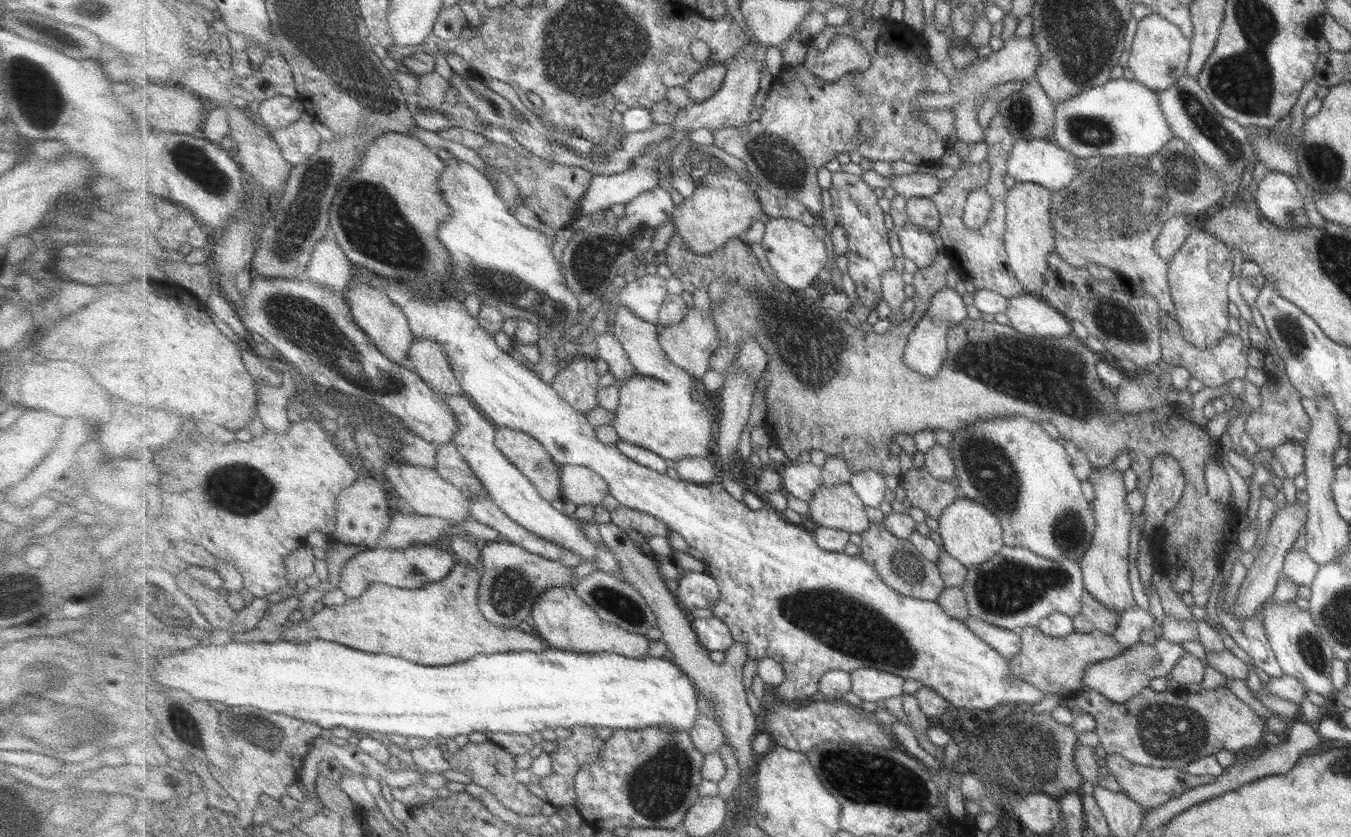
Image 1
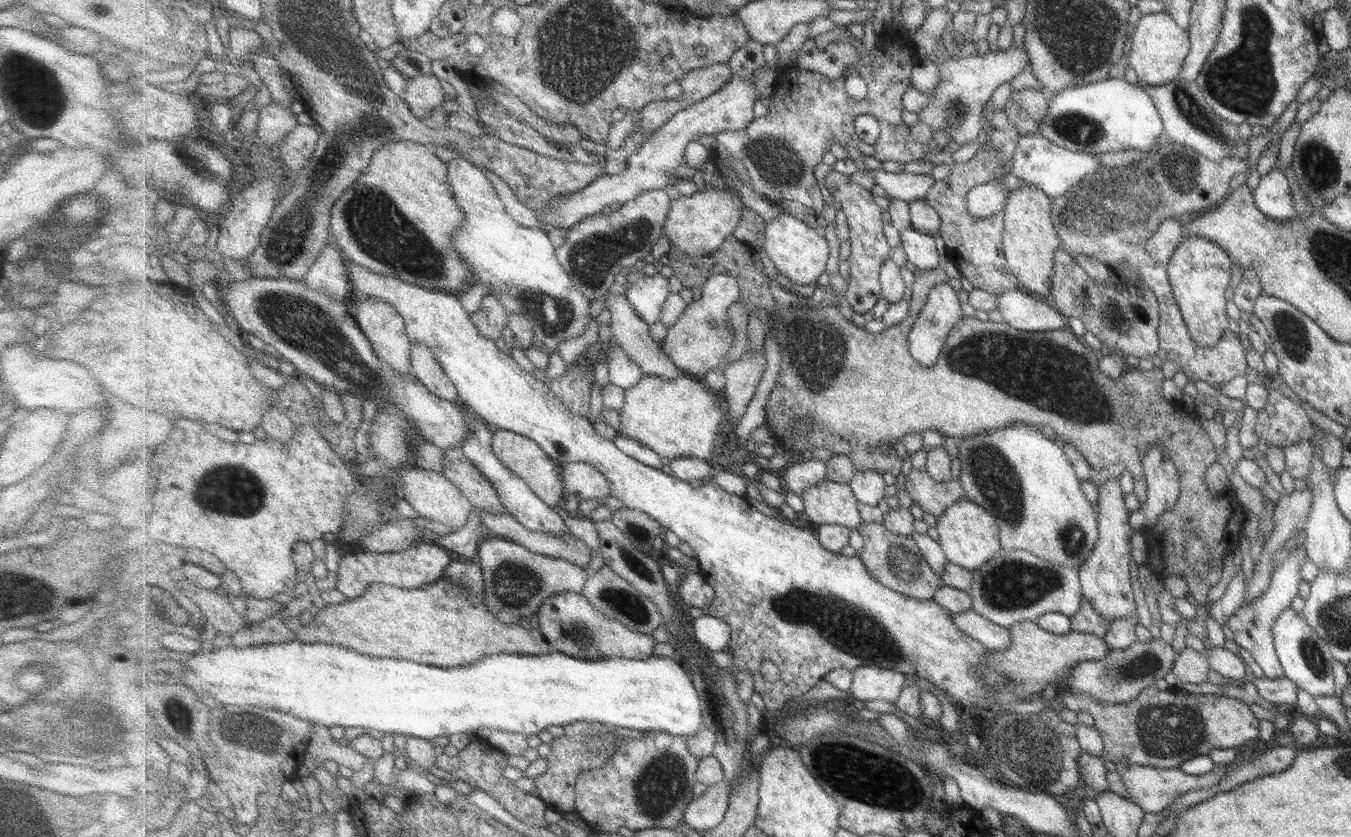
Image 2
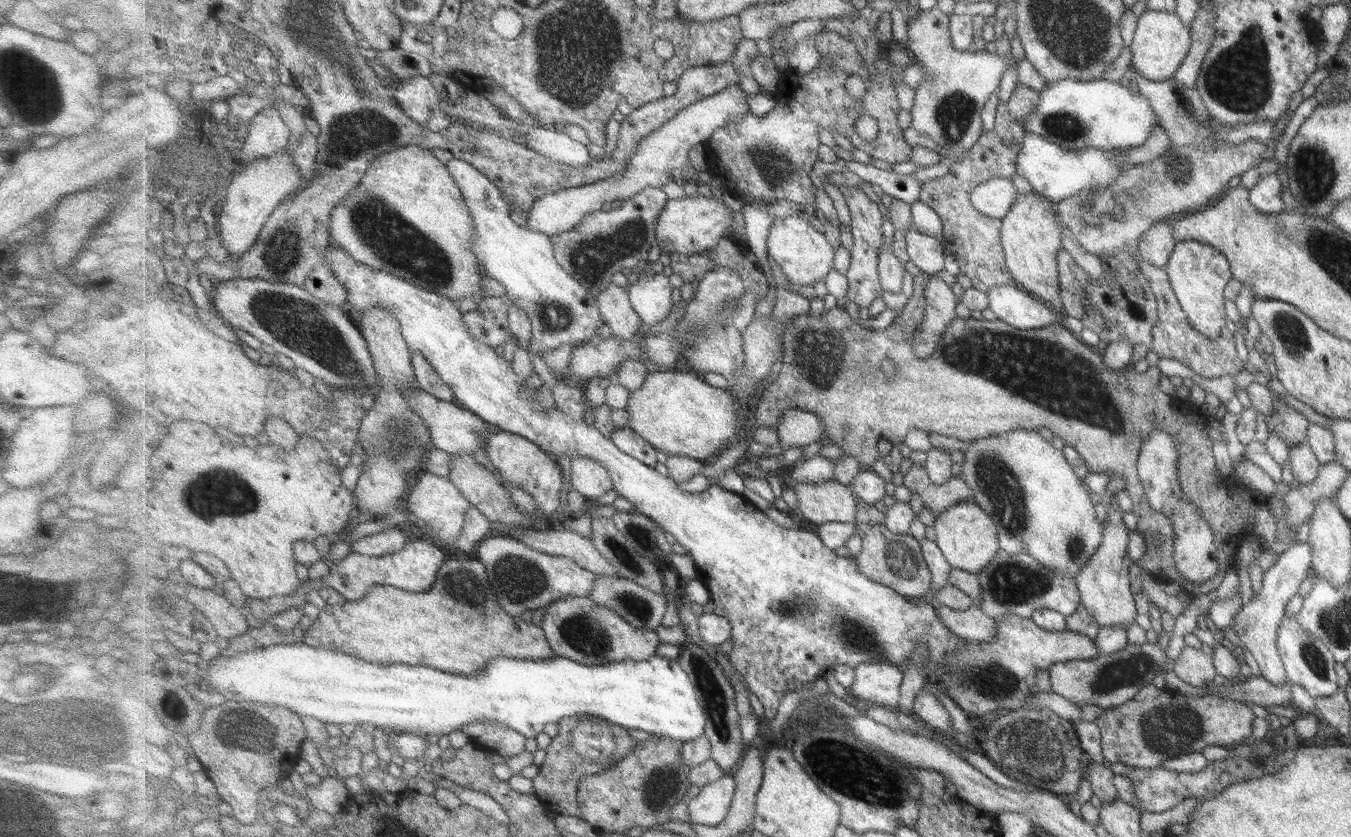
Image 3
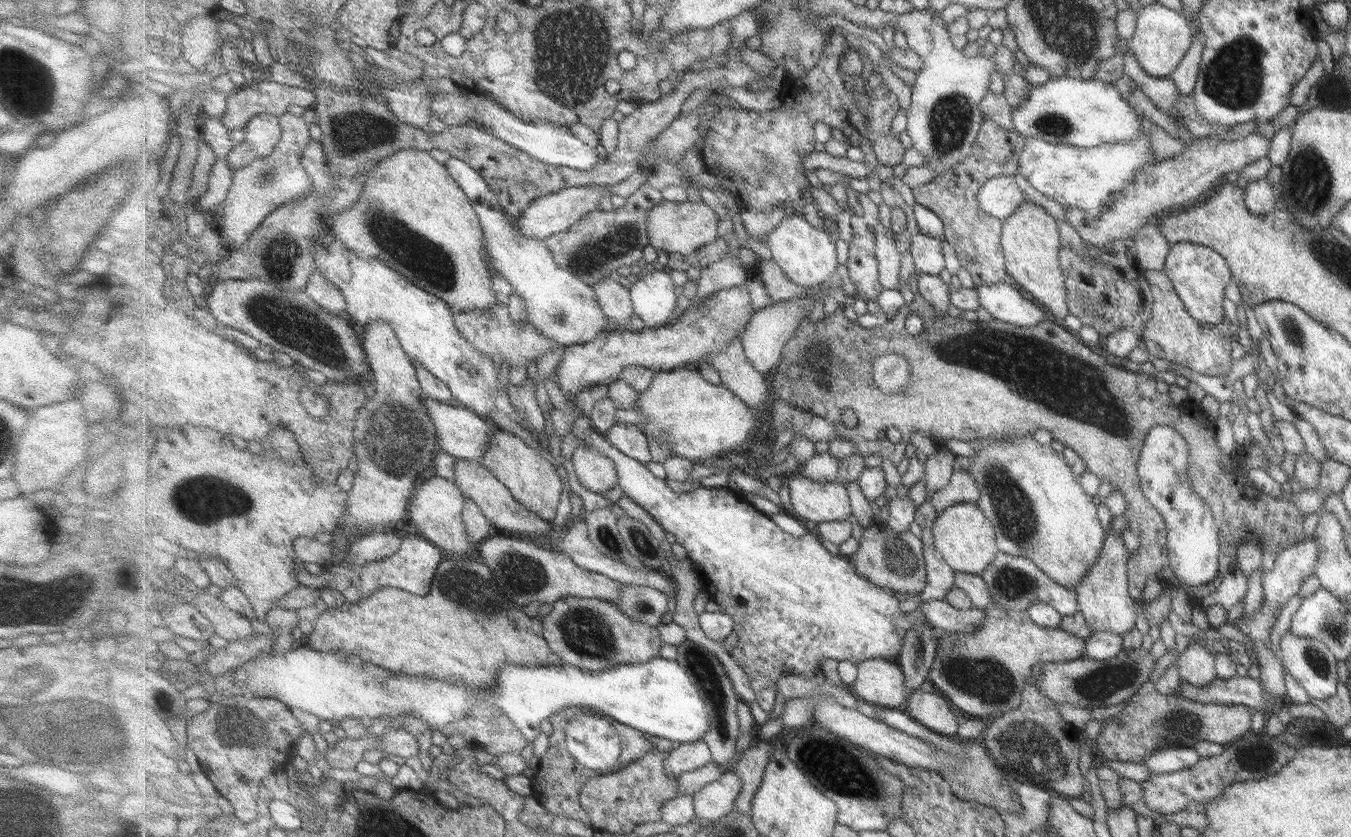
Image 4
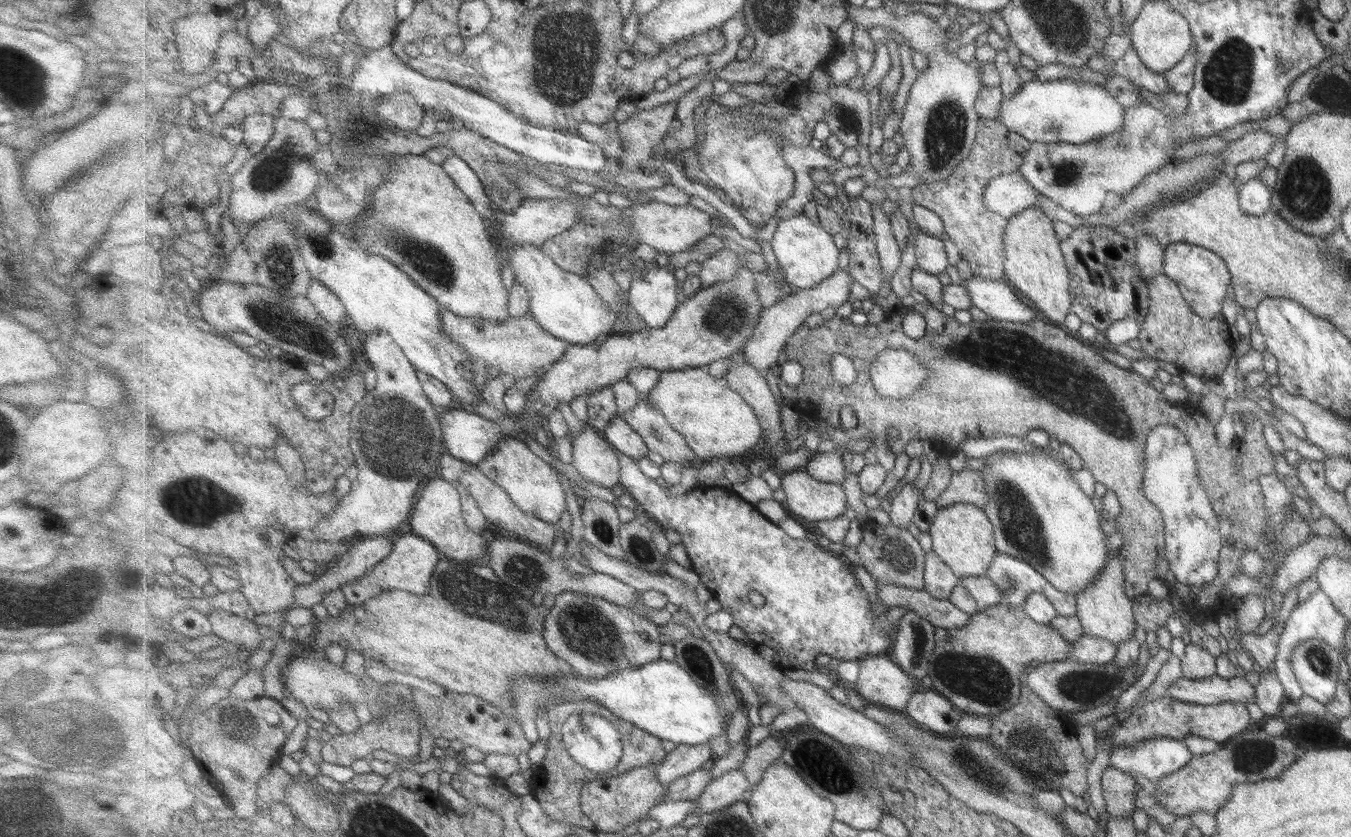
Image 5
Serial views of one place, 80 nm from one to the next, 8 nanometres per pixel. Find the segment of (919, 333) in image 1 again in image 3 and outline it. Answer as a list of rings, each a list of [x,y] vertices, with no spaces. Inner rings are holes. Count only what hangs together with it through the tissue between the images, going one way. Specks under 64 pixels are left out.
[[[932,275],[926,288],[926,307],[920,327],[916,330],[915,353],[921,358],[930,358],[936,353],[945,331],[957,319],[957,303],[959,298],[955,296],[953,288],[937,275]]]

